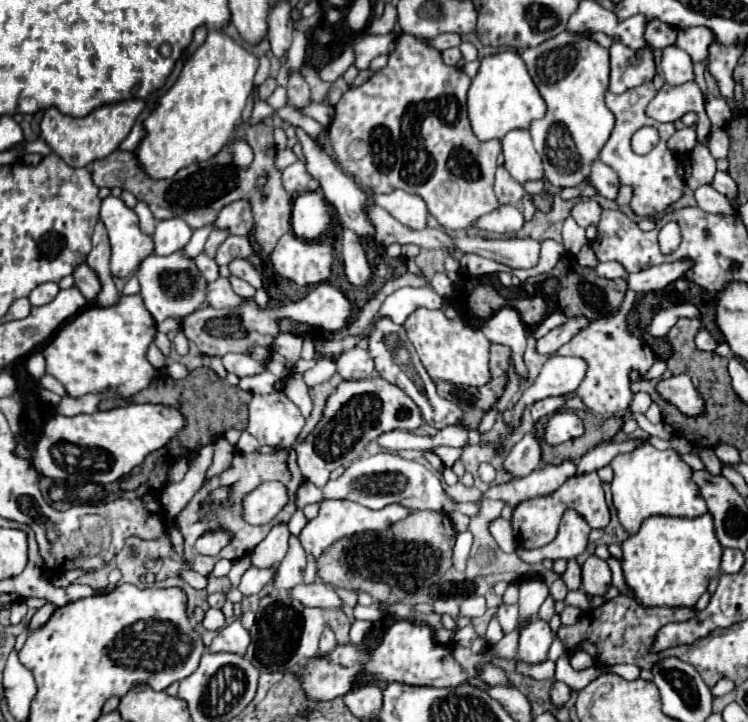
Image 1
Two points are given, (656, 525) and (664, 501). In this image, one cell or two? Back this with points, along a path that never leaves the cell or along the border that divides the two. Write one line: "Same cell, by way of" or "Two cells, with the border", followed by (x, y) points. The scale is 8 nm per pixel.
Two cells, with the border (630, 535), (637, 534), (641, 524), (651, 516), (667, 515), (697, 518), (697, 516), (702, 516), (708, 511)

